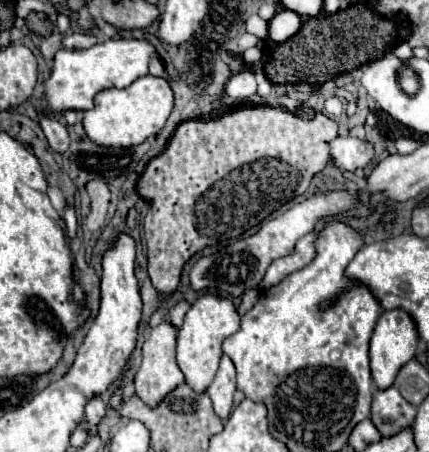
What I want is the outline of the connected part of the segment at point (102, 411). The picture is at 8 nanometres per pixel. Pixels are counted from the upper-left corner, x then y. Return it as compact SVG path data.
M94 398L88 402L86 406L86 422L88 422L88 432L92 432L100 422L102 418L106 416L106 404L100 400L100 398Z

